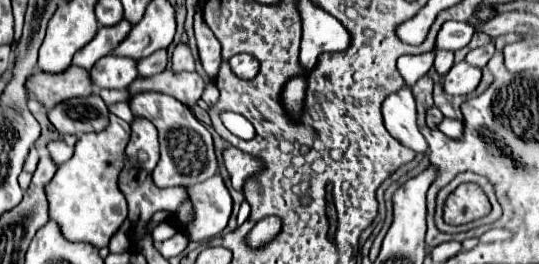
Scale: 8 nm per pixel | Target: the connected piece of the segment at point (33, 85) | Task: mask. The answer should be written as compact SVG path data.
M69 66L61 74L39 70L27 78L25 90L29 96L35 96L45 108L51 108L63 100L91 94L91 80L89 72L79 66Z

